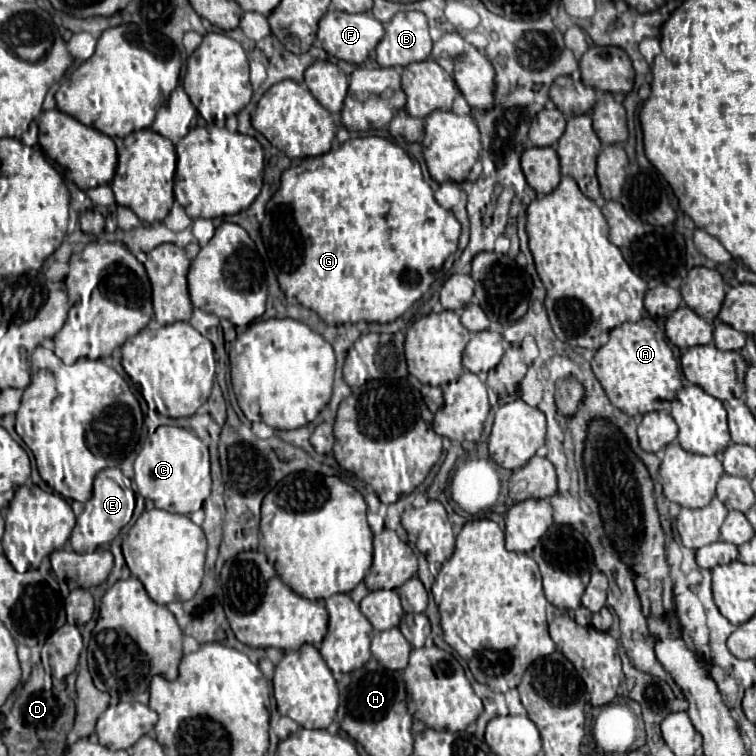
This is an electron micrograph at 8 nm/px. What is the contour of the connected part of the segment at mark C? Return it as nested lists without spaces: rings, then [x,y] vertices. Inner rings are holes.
[[[160,426],[142,446],[134,462],[134,484],[138,494],[152,500],[156,508],[176,514],[192,514],[210,496],[210,462],[202,462],[204,444],[194,432],[180,426]]]

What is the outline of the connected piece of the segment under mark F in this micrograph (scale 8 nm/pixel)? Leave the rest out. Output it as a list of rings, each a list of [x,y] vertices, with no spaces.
[[[328,10],[326,16],[322,16],[318,24],[318,40],[322,42],[322,48],[340,60],[362,64],[368,54],[376,48],[376,44],[384,36],[384,26],[378,22],[370,12],[360,12],[360,14],[348,14],[340,10]]]

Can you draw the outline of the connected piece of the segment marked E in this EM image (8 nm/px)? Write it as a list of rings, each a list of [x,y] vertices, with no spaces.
[[[117,467],[102,470],[94,480],[92,498],[84,504],[84,512],[76,518],[76,526],[70,538],[72,548],[76,552],[84,552],[112,542],[118,532],[130,522],[135,505],[136,498],[131,480]]]

